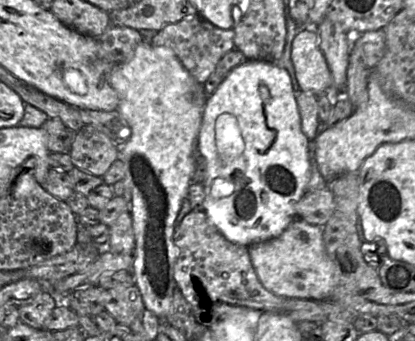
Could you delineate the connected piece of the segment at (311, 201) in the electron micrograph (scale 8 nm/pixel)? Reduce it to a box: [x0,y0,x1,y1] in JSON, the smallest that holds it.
[296,187,334,227]

